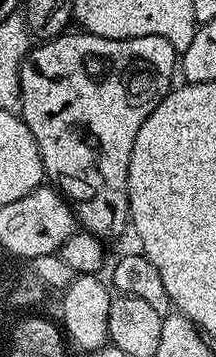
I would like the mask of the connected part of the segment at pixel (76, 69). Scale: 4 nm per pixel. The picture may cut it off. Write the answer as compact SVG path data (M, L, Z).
M66 31L60 37L50 37L40 42L41 46L30 48L21 68L21 111L20 118L31 131L35 143L39 147L39 155L43 159L45 176L59 190L62 197L68 199L75 206L76 220L80 228L86 233L93 233L96 237L108 239L117 237L130 224L129 215L129 164L131 151L135 147L135 135L139 135L139 127L155 111L155 107L166 97L169 90L174 88L173 72L179 69L179 50L171 47L167 39L159 35L143 35L135 39L103 39L94 33L84 31Z

